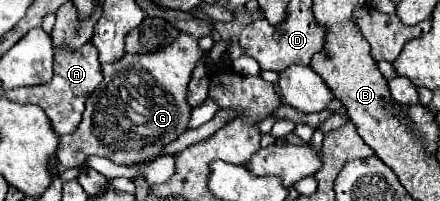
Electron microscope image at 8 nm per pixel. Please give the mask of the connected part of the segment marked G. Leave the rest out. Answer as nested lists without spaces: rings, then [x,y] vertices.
[[[180,32],[170,46],[156,54],[124,54],[116,62],[102,64],[104,80],[88,98],[80,126],[76,132],[60,136],[56,158],[62,168],[78,168],[84,160],[80,156],[104,156],[126,166],[158,156],[164,144],[186,130],[190,118],[186,86],[202,56],[204,50],[198,46],[198,38]]]

